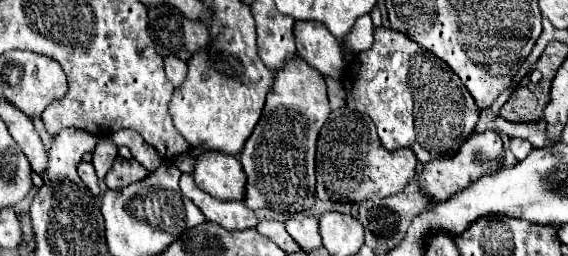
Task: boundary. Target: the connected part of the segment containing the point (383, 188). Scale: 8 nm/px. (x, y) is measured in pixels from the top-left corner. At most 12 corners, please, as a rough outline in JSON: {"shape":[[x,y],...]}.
{"shape":[[330,112],[316,148],[316,196],[336,180],[352,204],[394,196],[416,176],[370,118]]}

